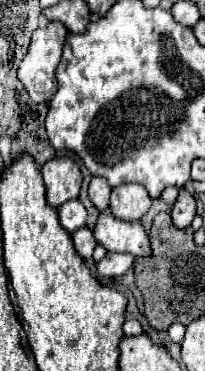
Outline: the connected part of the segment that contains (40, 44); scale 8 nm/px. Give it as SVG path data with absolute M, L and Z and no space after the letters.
M60 21L48 23L46 29L36 29L28 53L18 67L18 79L36 103L48 103L56 93L54 69L60 61L60 49L68 31Z

